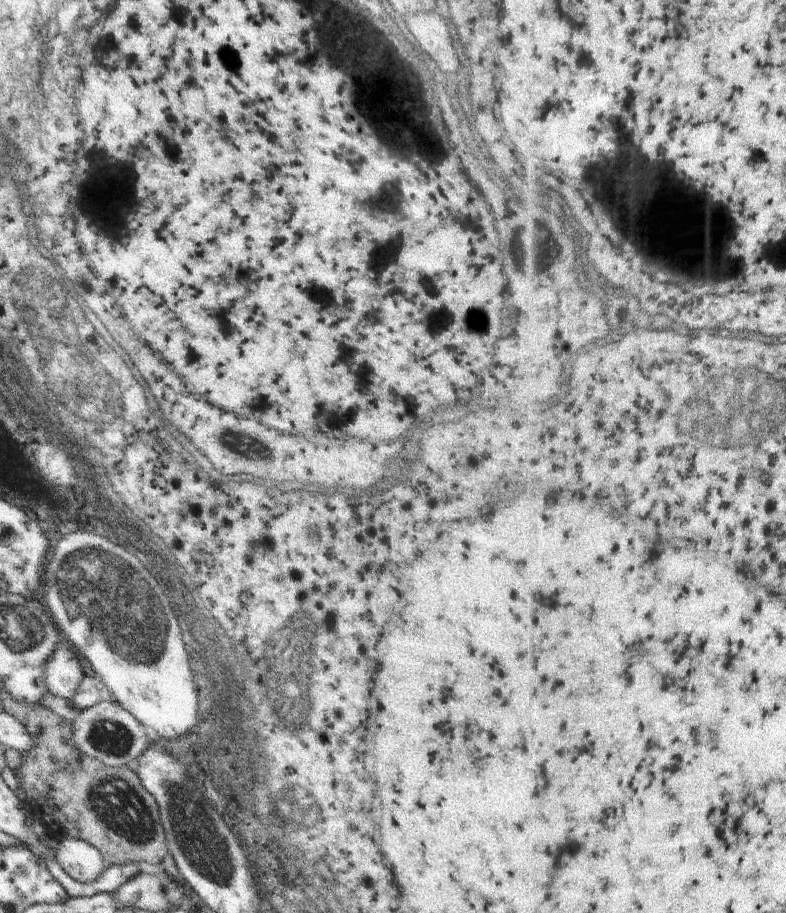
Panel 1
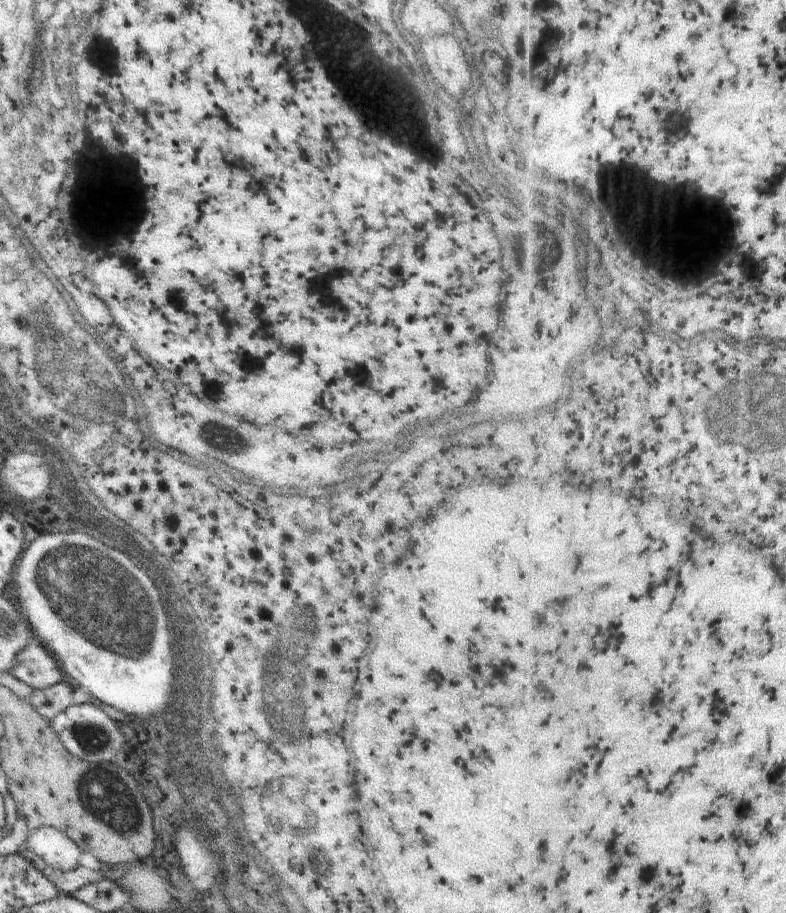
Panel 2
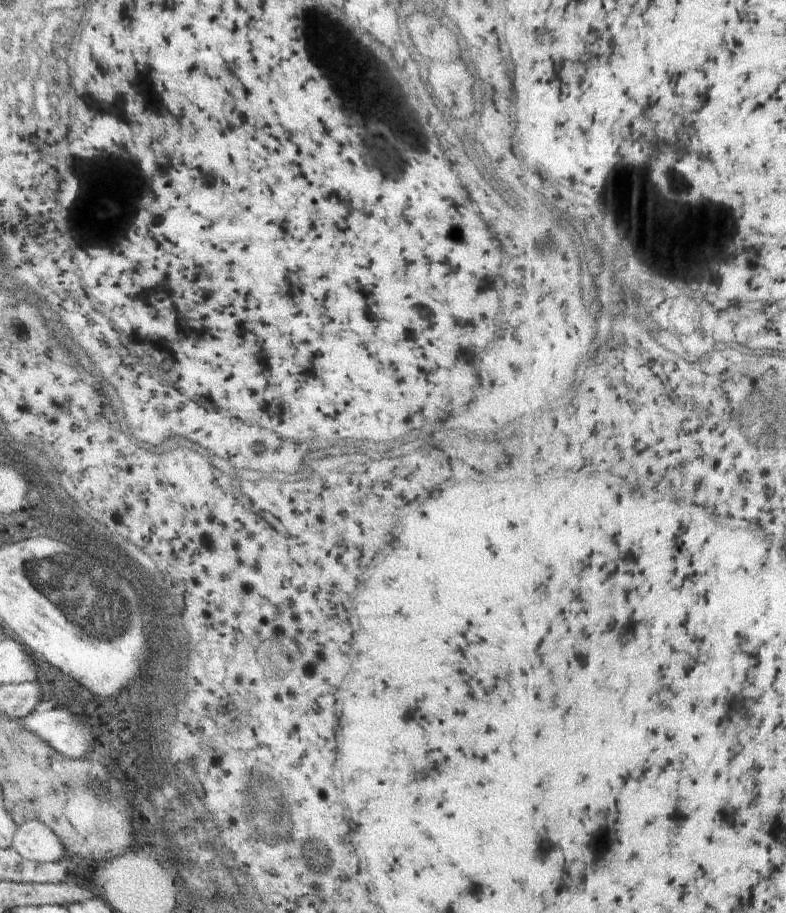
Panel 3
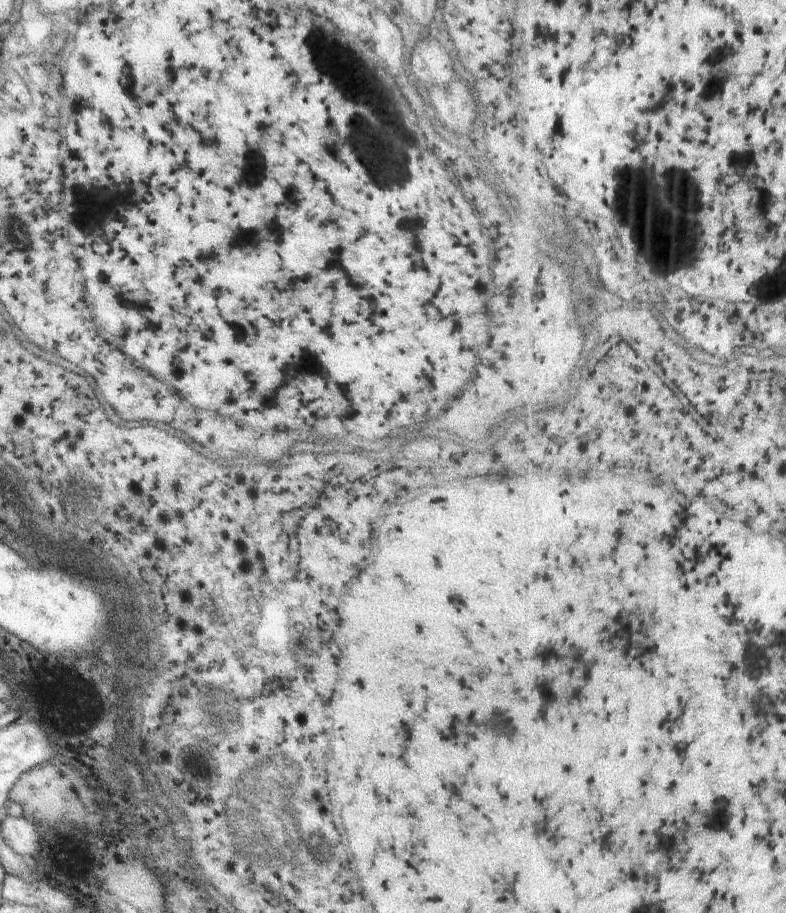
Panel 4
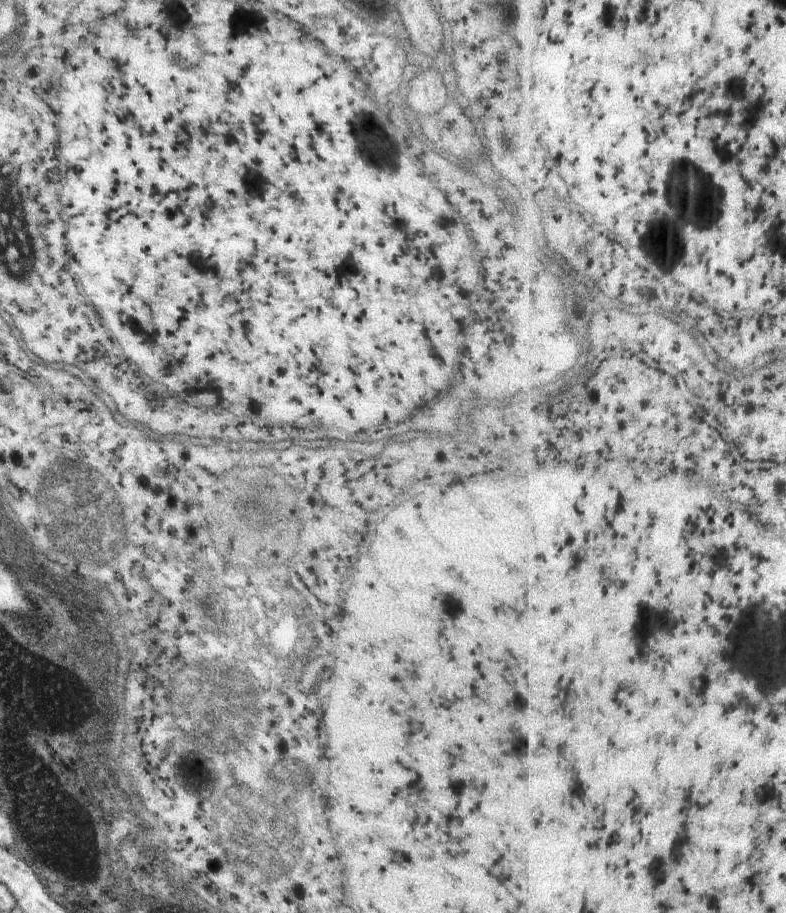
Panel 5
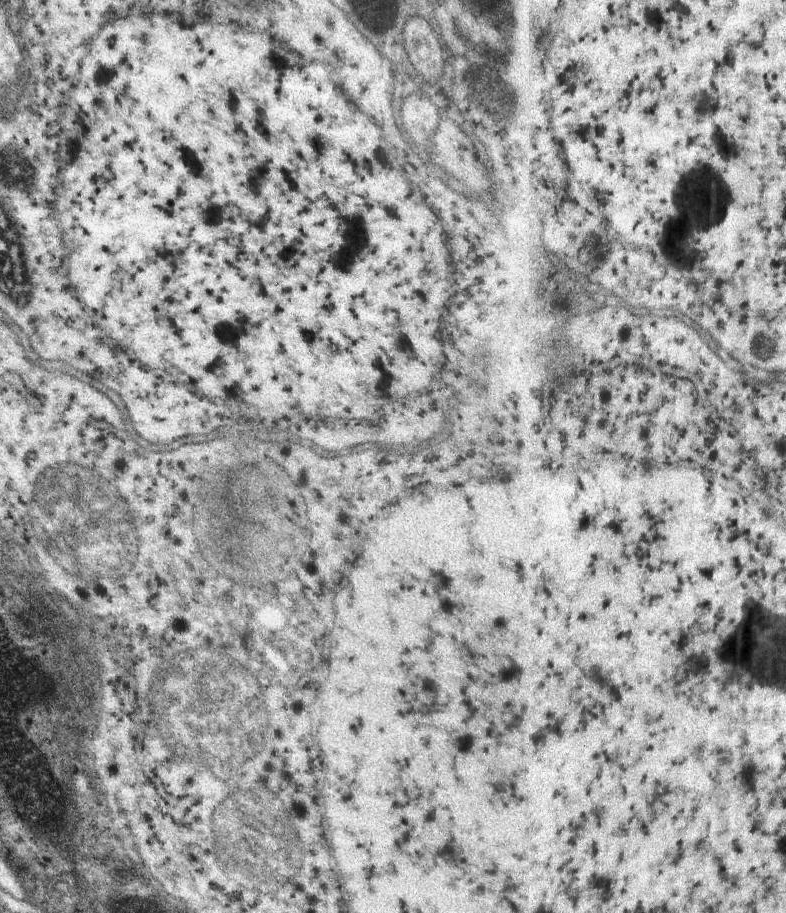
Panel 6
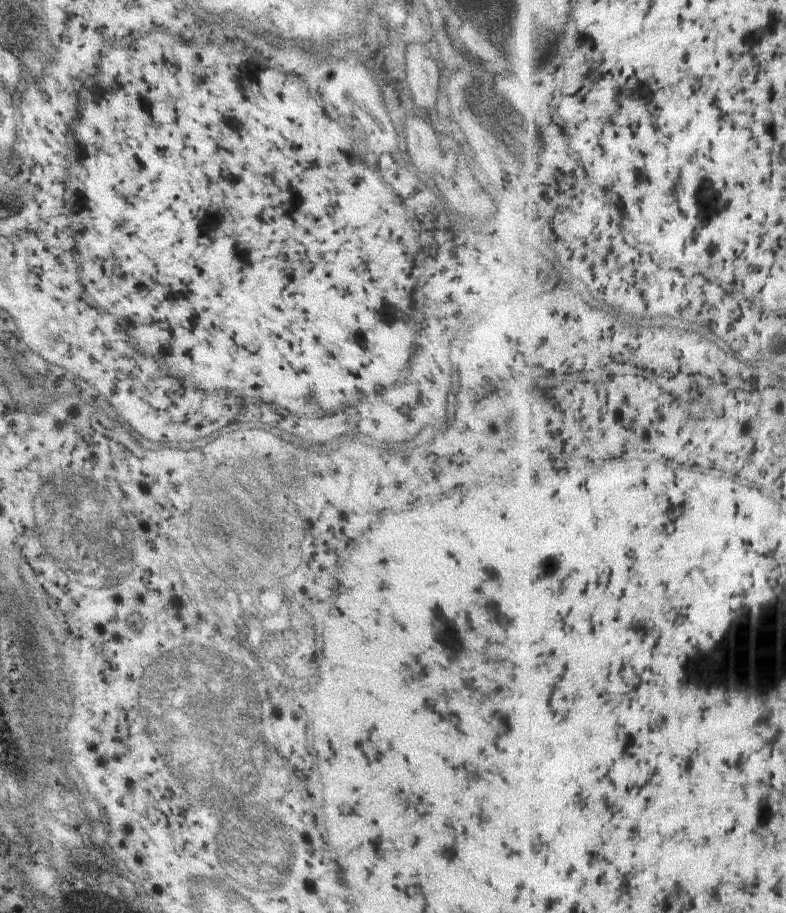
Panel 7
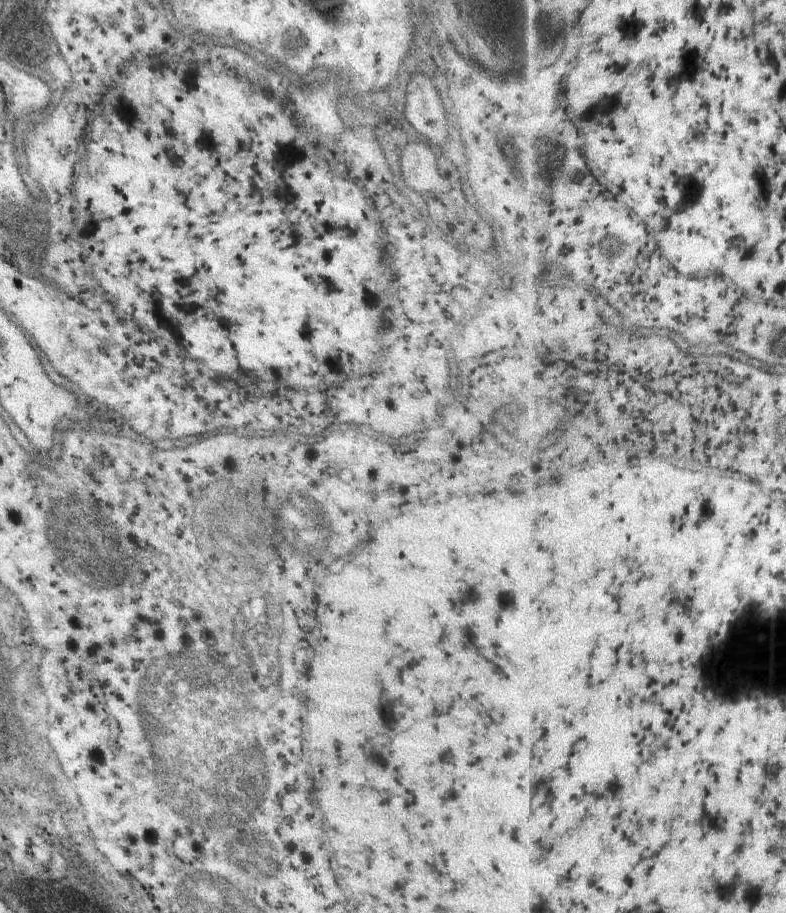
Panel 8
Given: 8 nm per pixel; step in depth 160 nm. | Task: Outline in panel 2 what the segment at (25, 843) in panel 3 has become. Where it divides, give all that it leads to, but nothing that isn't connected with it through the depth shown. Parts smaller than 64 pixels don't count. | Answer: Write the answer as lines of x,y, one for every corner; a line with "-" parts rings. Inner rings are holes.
42,827
29,831
26,842
28,843
28,849
40,856
52,868
60,869
61,871
73,871
76,867
80,866
78,861
83,854
80,847
57,828

